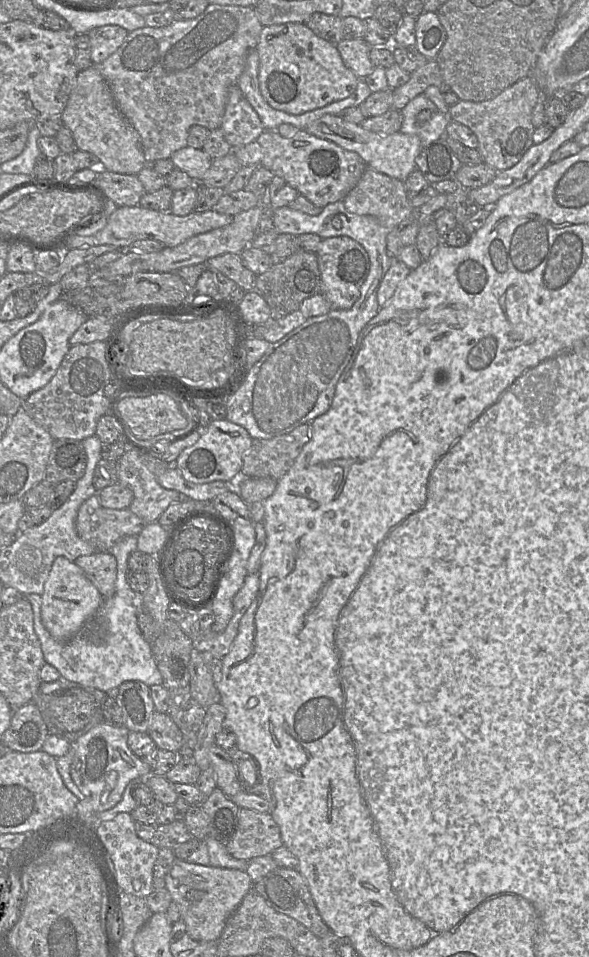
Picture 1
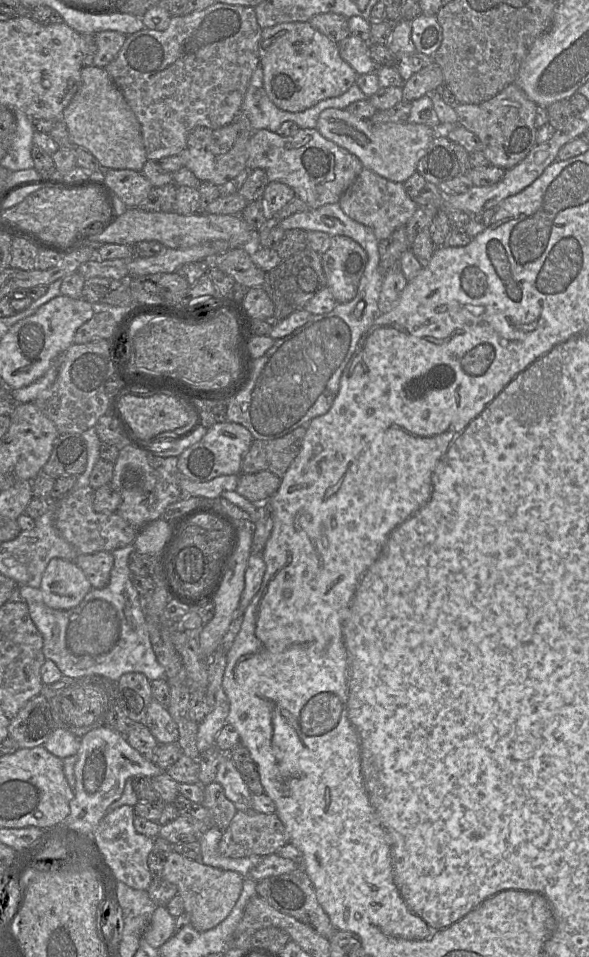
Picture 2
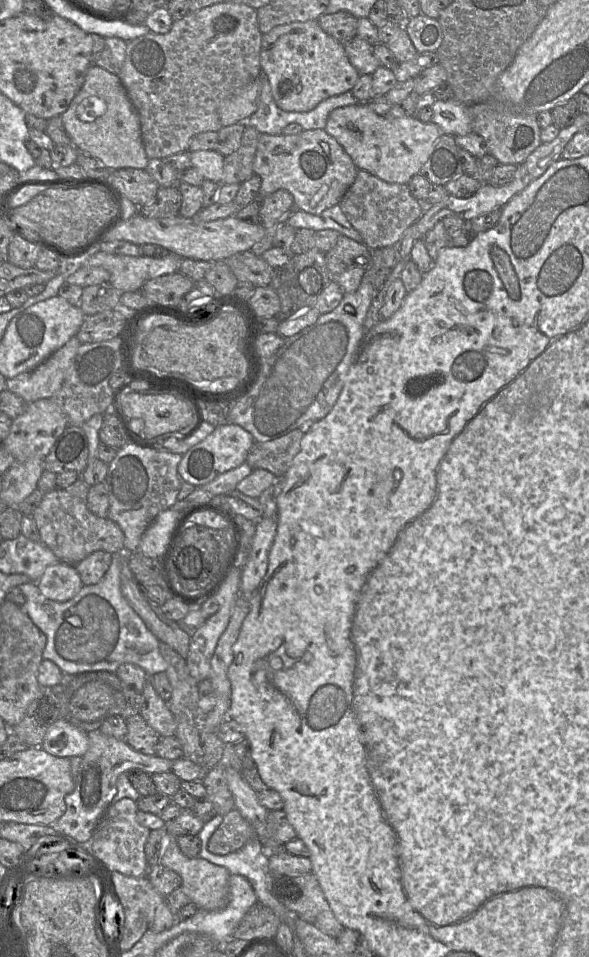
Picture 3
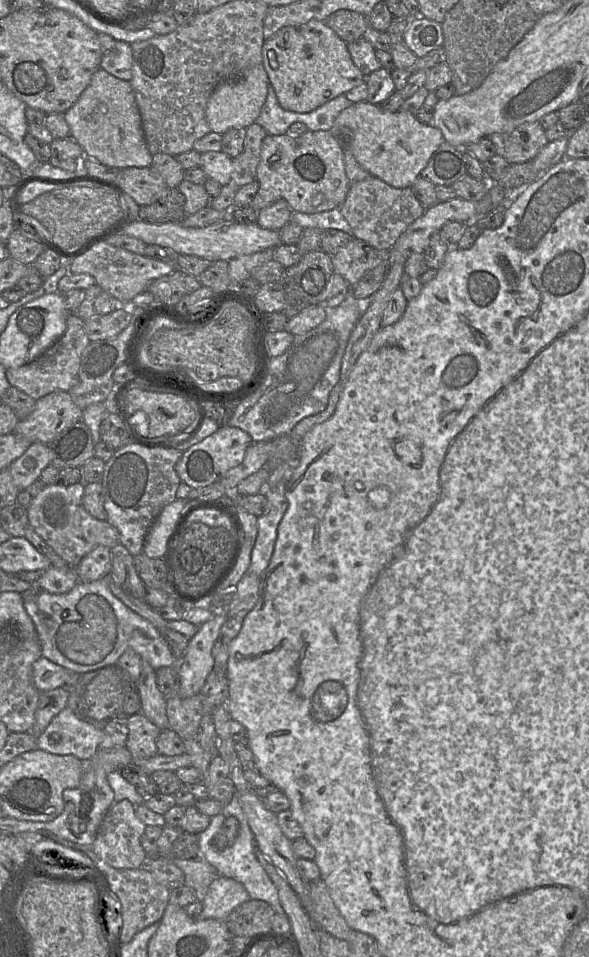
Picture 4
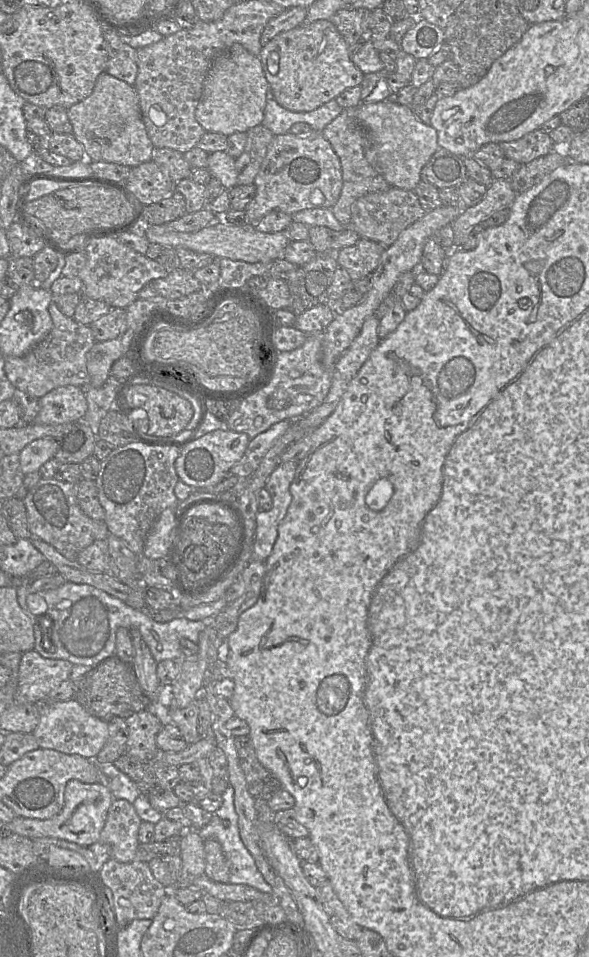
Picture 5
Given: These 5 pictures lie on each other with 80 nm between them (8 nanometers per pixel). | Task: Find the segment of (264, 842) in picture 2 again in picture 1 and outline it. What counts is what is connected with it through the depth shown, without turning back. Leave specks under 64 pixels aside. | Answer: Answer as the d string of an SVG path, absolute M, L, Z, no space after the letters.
M240 808L238 827L226 844L226 851L237 860L270 855L283 845L280 829L271 814Z

